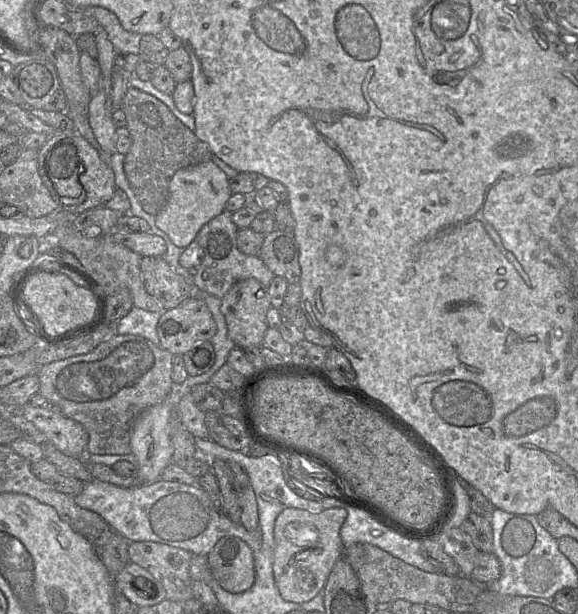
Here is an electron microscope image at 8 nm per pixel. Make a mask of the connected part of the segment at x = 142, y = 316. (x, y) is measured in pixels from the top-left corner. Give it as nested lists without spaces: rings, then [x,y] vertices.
[[[133,306],[126,316],[112,324],[115,324],[115,332],[118,334],[139,335],[161,347],[157,335],[160,316],[161,312],[148,312]]]

